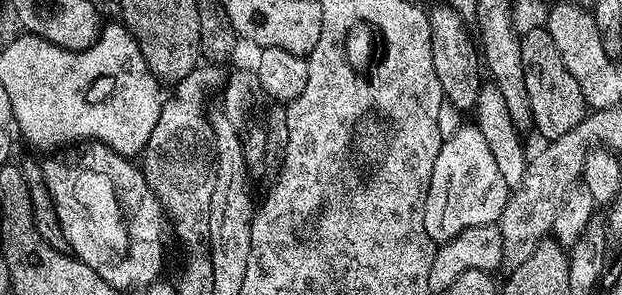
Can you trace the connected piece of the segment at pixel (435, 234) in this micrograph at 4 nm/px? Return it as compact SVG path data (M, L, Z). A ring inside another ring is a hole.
M477 125L462 126L443 141L436 156L424 208L424 228L434 243L441 244L451 242L457 234L470 228L493 226L502 217L511 193Z

